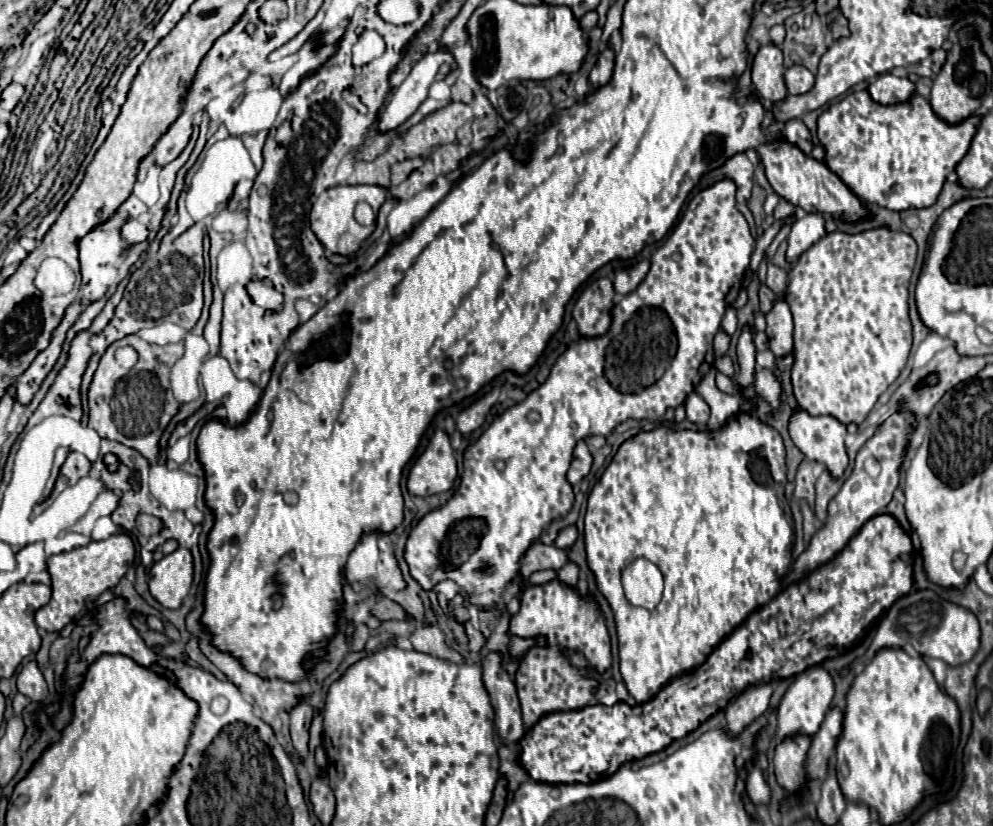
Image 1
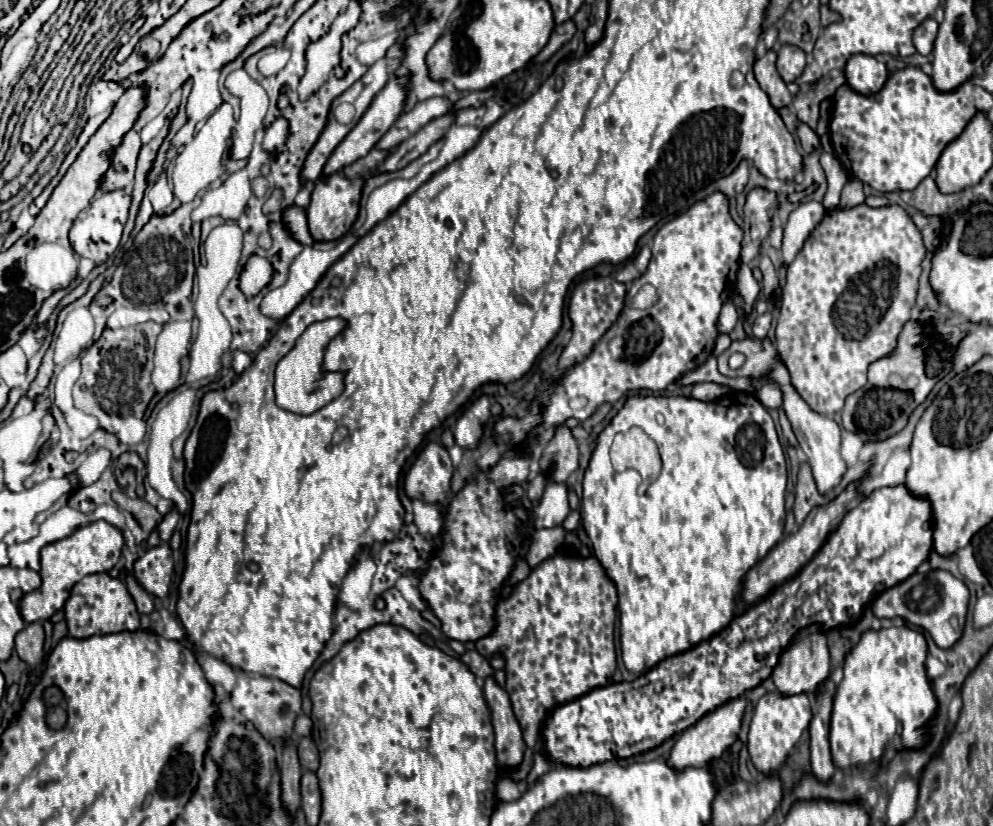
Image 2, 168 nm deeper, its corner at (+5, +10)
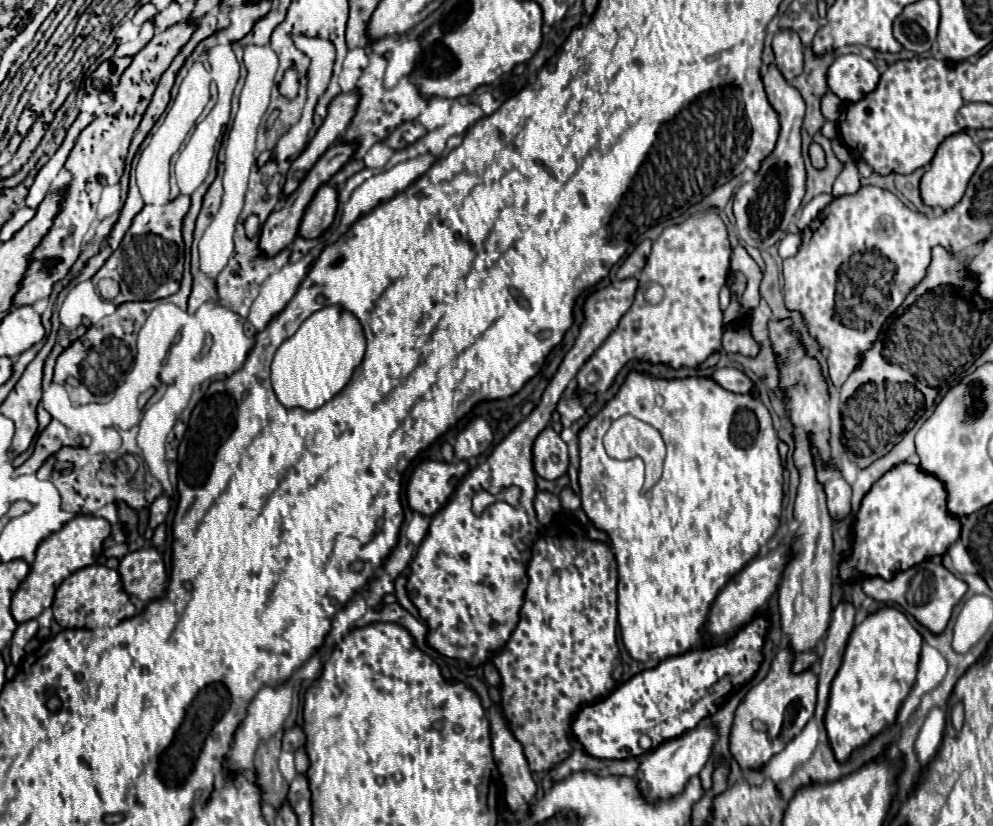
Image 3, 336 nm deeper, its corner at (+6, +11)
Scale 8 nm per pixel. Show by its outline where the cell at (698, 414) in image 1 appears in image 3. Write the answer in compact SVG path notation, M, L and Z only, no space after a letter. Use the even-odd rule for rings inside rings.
M733 367L731 369L717 369L717 371L713 371L711 379L719 387L723 387L723 389L727 389L731 393L749 393L751 387L753 387L753 381L743 371L733 369Z

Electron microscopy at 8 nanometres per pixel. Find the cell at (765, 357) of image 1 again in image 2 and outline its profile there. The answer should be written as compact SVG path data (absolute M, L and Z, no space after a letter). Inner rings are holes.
M728 298L728 300L724 302L722 312L720 312L720 318L718 318L718 330L720 330L720 334L728 334L728 332L734 328L736 320L738 320L736 306L734 306L732 298Z

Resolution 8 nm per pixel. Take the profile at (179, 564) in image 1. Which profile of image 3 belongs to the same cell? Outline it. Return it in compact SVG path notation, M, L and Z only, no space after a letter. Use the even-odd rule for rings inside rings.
M155 547L125 555L119 563L119 575L123 579L125 591L143 603L155 601L165 593L167 571L163 557Z

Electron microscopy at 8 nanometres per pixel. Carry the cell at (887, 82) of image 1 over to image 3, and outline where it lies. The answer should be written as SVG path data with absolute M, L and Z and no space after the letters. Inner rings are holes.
M839 55L827 73L827 83L831 83L831 91L841 101L859 101L863 95L875 91L879 71L861 55Z

